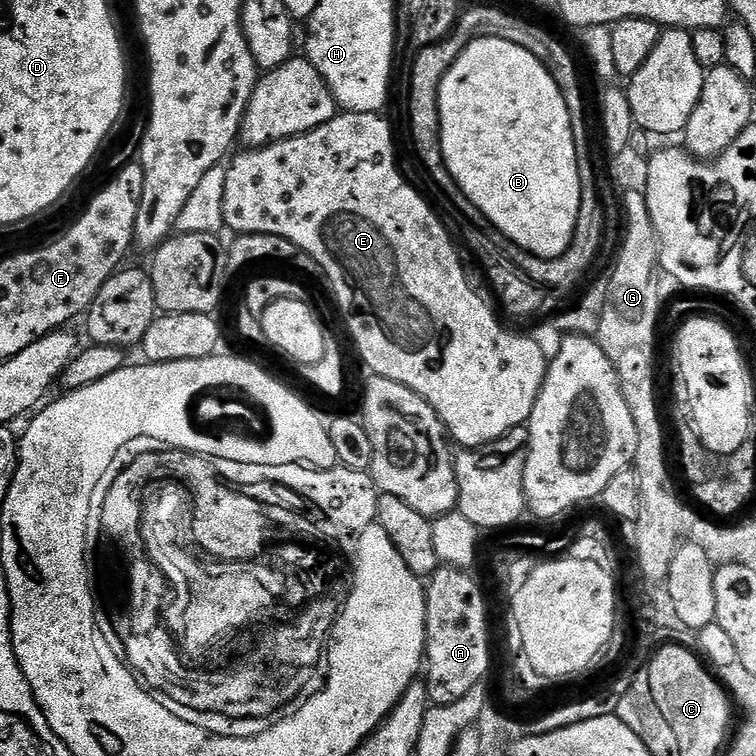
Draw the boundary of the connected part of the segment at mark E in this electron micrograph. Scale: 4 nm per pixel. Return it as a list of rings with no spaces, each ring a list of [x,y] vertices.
[[[341,111],[330,122],[318,126],[309,132],[291,136],[288,140],[279,140],[264,148],[240,150],[231,157],[226,167],[226,195],[222,198],[222,214],[224,228],[232,234],[278,234],[278,238],[286,238],[286,242],[294,242],[294,246],[304,255],[309,256],[318,267],[324,271],[332,292],[336,295],[336,304],[344,315],[344,324],[369,368],[369,373],[385,376],[394,382],[404,384],[414,394],[421,396],[444,423],[447,435],[453,441],[457,440],[460,448],[481,448],[484,444],[494,442],[505,436],[510,430],[525,427],[534,410],[534,402],[544,385],[550,361],[542,354],[532,334],[523,336],[520,332],[511,332],[500,325],[496,317],[497,309],[487,304],[478,293],[472,292],[468,285],[468,276],[464,273],[464,264],[448,237],[442,221],[436,217],[436,212],[420,197],[416,188],[411,188],[404,181],[400,168],[396,165],[396,148],[392,145],[392,128],[384,121],[383,115],[374,112]]]

